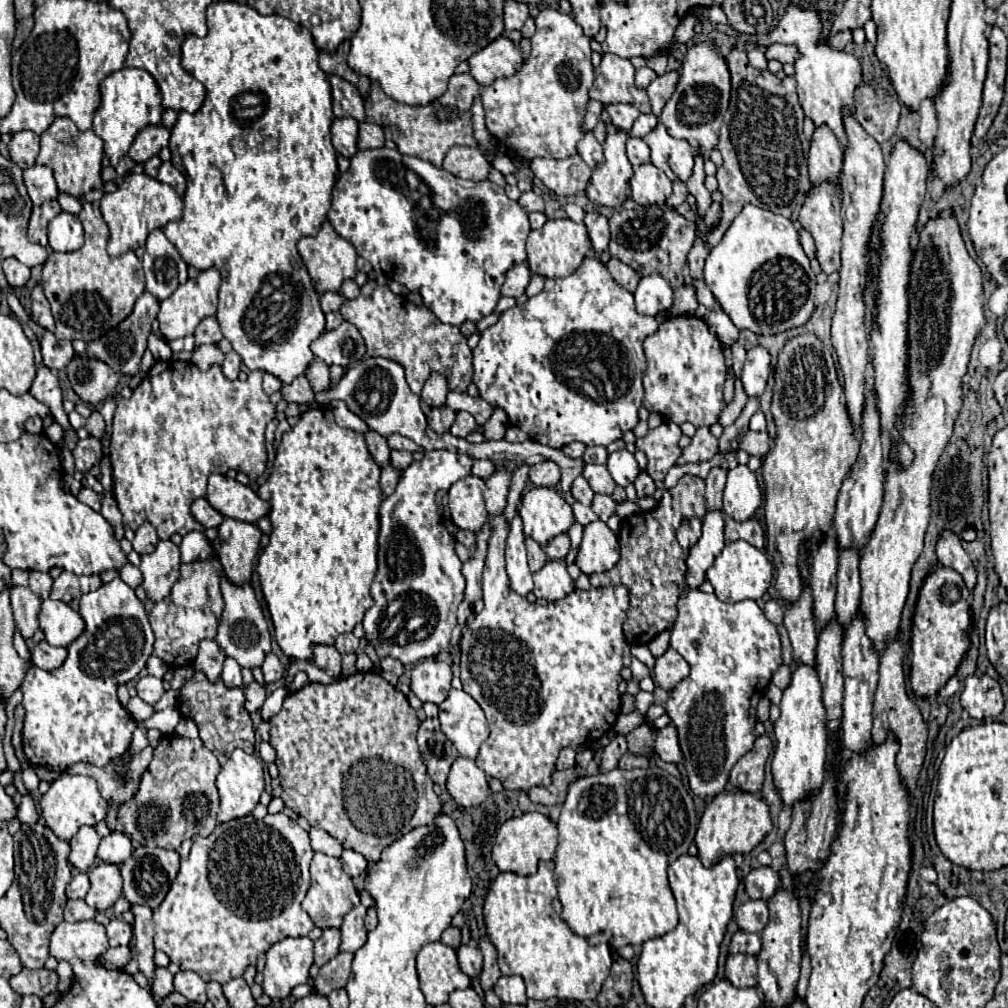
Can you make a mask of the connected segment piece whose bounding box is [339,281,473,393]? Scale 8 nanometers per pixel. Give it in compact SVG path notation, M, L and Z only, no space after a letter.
M367 281L361 287L361 293L353 301L345 301L341 305L341 315L345 321L353 323L365 339L369 357L385 357L391 359L405 369L407 383L413 393L419 393L423 381L433 373L441 373L451 391L467 393L467 385L471 383L473 363L471 349L467 345L467 337L461 335L459 327L445 325L433 317L433 313L421 305L413 305L403 297L395 295L387 285L379 285L377 281Z

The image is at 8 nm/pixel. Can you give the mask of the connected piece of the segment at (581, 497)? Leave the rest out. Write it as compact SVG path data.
M579 475L579 477L573 481L571 493L573 493L573 497L575 497L579 503L583 503L583 505L591 505L591 501L593 501L593 491L591 491L591 487L589 487L589 483L585 481L583 475Z

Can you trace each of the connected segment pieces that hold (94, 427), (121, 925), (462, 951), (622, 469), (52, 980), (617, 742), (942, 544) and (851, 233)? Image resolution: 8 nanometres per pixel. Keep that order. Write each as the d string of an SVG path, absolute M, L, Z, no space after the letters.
M93 409L91 417L87 419L85 429L89 431L91 437L95 437L95 439L99 439L99 441L105 437L105 421L103 421L103 417L101 417L101 413L99 413L97 409Z
M113 917L105 929L107 929L107 937L109 937L111 947L129 945L129 941L131 941L131 925L127 925L123 919Z
M461 945L457 949L457 959L461 965L461 971L469 977L477 977L483 969L483 953L479 951L479 947L469 947L469 945Z
M621 449L621 451L615 451L609 455L607 459L607 469L613 477L613 481L619 485L619 487L627 487L629 483L633 483L639 475L639 467L637 467L637 461L633 457L633 453L629 453L627 449Z
M43 967L43 969L21 969L21 973L9 979L9 985L19 995L37 995L43 999L45 995L57 991L57 981L59 981L57 973Z
M617 735L605 749L601 755L601 763L599 763L599 773L609 773L617 767L619 759L627 753L627 741L625 735Z
M949 529L941 531L941 535L939 535L939 541L937 541L937 559L939 559L941 565L955 569L965 579L965 585L969 589L975 587L975 569L973 569L973 563L971 563L969 555L965 553L965 549L961 547L959 537L953 531L949 531Z
M843 109L843 125L847 133L847 145L843 147L843 169L839 175L841 187L843 187L843 251L841 259L843 265L839 269L841 281L839 281L839 299L837 299L837 311L833 317L831 337L833 347L839 355L839 365L843 371L843 387L845 387L845 403L849 409L849 415L853 419L853 425L857 427L855 433L861 431L861 417L865 407L865 367L869 363L869 347L867 347L867 333L865 333L865 287L867 287L867 243L871 235L871 227L875 223L881 193L883 193L883 173L885 173L885 159L881 153L879 143L865 133L865 129L859 125L855 115L849 109Z

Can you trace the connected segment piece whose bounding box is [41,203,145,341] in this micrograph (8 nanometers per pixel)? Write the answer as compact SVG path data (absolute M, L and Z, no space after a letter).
M95 203L83 205L79 221L85 229L85 245L73 253L51 253L43 265L41 285L57 323L55 337L91 341L131 313L135 299L145 291L145 277L133 251L119 257L107 255L107 225Z

